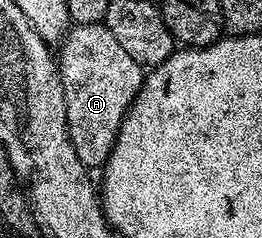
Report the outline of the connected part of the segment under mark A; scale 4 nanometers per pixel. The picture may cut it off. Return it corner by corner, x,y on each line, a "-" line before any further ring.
99,23
97,25
74,25
73,28
67,32
66,36
62,38
60,48
62,48
62,50
59,52
57,51
56,53
56,72
58,77
62,80
62,86
64,87
66,126
68,127
70,142
72,143
72,147
76,151
76,155
80,159
82,165
87,167
93,167
93,165
98,165
98,167
105,166
106,159
114,146
116,135
122,126
122,120
126,118
126,110
129,109
131,103
136,99
136,95
142,86
142,79
144,76
143,66
138,65
136,59
132,59
132,55
128,55
128,51
124,51
124,47
120,47
116,35
112,35
112,31
108,31
108,27
104,23

